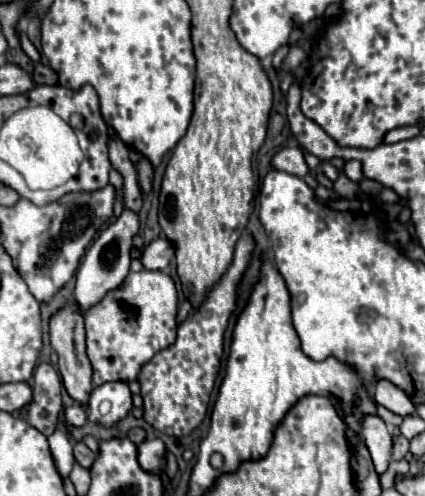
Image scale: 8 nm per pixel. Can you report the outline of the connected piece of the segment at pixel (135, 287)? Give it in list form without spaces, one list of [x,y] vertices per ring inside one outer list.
[[[161,271],[129,273],[121,287],[85,313],[87,357],[93,365],[93,385],[107,381],[135,381],[143,363],[175,341],[177,335],[177,289],[169,275]]]

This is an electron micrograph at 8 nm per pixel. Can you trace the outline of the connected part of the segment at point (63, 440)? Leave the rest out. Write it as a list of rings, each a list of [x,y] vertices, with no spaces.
[[[49,437],[49,447],[51,447],[51,455],[53,455],[53,461],[55,461],[61,477],[67,477],[75,463],[73,445],[69,443],[67,437]]]

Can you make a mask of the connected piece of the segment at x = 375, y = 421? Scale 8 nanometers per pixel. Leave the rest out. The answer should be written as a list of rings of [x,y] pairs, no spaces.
[[[369,415],[363,421],[361,435],[365,439],[367,449],[371,451],[375,471],[381,475],[387,469],[389,461],[391,461],[391,435],[389,435],[389,429],[383,423],[381,417]]]

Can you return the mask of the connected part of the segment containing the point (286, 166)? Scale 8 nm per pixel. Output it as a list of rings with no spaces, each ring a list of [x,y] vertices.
[[[287,147],[283,151],[279,151],[275,157],[273,157],[273,167],[277,171],[287,171],[287,173],[293,173],[297,177],[305,177],[309,173],[307,169],[307,163],[303,159],[303,153],[299,147]]]

